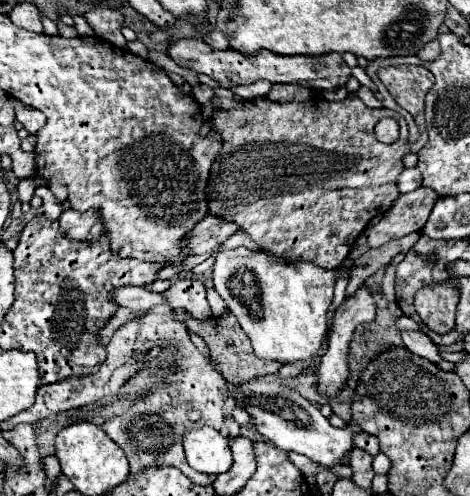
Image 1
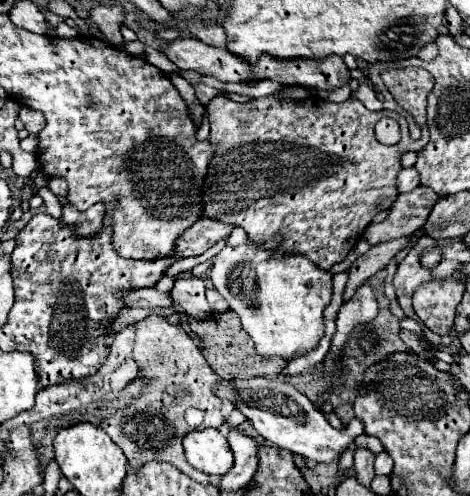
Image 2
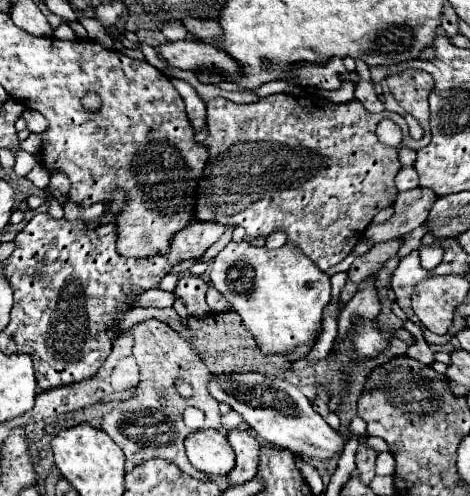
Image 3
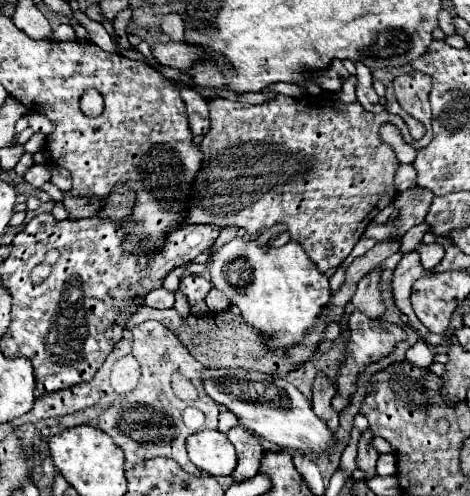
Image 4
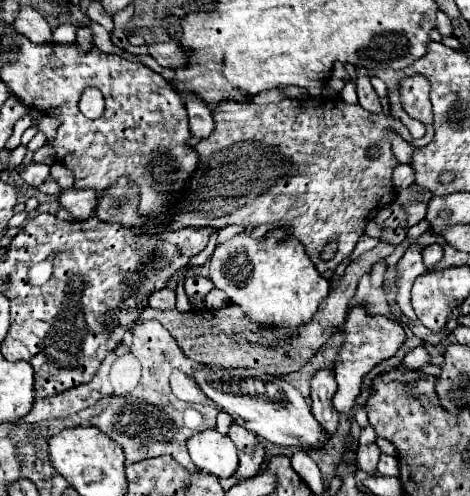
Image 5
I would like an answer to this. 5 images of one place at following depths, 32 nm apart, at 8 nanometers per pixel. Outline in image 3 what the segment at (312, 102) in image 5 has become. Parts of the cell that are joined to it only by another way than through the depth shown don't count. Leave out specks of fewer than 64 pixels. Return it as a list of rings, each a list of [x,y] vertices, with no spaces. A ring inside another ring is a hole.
[[[404,70],[402,74],[396,74],[396,76],[390,76],[388,80],[388,86],[392,88],[392,94],[394,98],[398,100],[398,104],[408,112],[412,114],[424,128],[424,136],[420,140],[414,140],[410,138],[408,134],[408,124],[402,116],[398,114],[392,114],[392,112],[380,112],[380,114],[372,114],[368,112],[358,100],[352,100],[348,104],[334,104],[330,100],[324,100],[320,96],[300,96],[300,98],[294,98],[294,96],[286,96],[286,94],[274,94],[274,96],[266,96],[262,98],[260,102],[256,104],[236,104],[236,102],[230,102],[230,100],[224,100],[224,98],[212,98],[208,102],[208,136],[206,140],[202,142],[206,148],[208,148],[208,160],[206,160],[206,166],[204,166],[204,172],[200,176],[200,182],[198,182],[198,198],[196,198],[196,206],[194,206],[194,216],[192,216],[192,222],[218,222],[218,224],[224,224],[224,226],[242,226],[250,238],[260,238],[262,234],[268,236],[272,234],[274,230],[282,230],[288,234],[288,242],[290,244],[296,244],[304,250],[304,254],[322,270],[326,272],[328,268],[336,266],[338,262],[342,262],[350,252],[352,248],[358,244],[358,240],[362,238],[362,232],[366,230],[366,226],[372,222],[372,218],[382,210],[382,208],[388,208],[394,204],[396,200],[396,186],[394,186],[394,176],[396,176],[396,170],[400,170],[400,160],[398,160],[398,150],[396,148],[390,148],[390,146],[384,146],[378,142],[376,138],[376,126],[380,120],[384,118],[390,118],[392,122],[396,122],[400,128],[402,128],[402,144],[412,148],[412,150],[420,150],[424,148],[428,142],[430,142],[430,108],[428,108],[428,94],[432,90],[432,76],[426,74],[426,72],[420,72],[420,70]]]

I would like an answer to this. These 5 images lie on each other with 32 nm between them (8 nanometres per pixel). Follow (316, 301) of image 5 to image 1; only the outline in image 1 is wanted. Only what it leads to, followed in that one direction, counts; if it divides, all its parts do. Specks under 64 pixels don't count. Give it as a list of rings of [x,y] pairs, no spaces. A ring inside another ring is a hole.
[[[238,246],[216,254],[212,280],[216,292],[252,340],[254,354],[290,364],[296,360],[308,362],[320,348],[326,338],[326,310],[332,302],[336,276],[348,274],[350,266],[352,262],[346,260],[346,266],[338,272],[322,270],[306,260],[284,260],[264,250]]]

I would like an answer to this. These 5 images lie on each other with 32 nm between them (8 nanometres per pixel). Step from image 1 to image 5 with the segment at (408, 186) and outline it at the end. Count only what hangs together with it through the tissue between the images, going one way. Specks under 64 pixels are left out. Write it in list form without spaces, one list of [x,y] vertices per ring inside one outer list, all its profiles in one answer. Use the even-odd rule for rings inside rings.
[[[398,164],[398,166],[392,170],[392,182],[394,182],[396,190],[408,188],[408,186],[414,182],[412,166],[410,166],[410,164]]]

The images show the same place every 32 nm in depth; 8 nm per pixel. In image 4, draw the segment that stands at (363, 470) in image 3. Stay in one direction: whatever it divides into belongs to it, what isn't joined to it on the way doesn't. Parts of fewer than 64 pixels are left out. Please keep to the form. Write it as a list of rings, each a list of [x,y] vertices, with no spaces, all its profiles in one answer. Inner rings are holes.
[[[368,430],[362,432],[362,438],[358,442],[358,456],[356,456],[356,464],[360,470],[364,470],[366,474],[366,480],[376,476],[376,462],[378,462],[378,450],[372,446],[372,440],[374,440],[374,434]]]

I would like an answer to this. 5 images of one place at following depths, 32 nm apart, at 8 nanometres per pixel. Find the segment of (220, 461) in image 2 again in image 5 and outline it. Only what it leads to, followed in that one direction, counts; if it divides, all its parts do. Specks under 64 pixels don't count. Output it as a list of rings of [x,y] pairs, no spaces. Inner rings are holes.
[[[204,430],[188,440],[188,452],[192,462],[218,478],[230,478],[238,468],[238,456],[234,442],[218,430]]]

